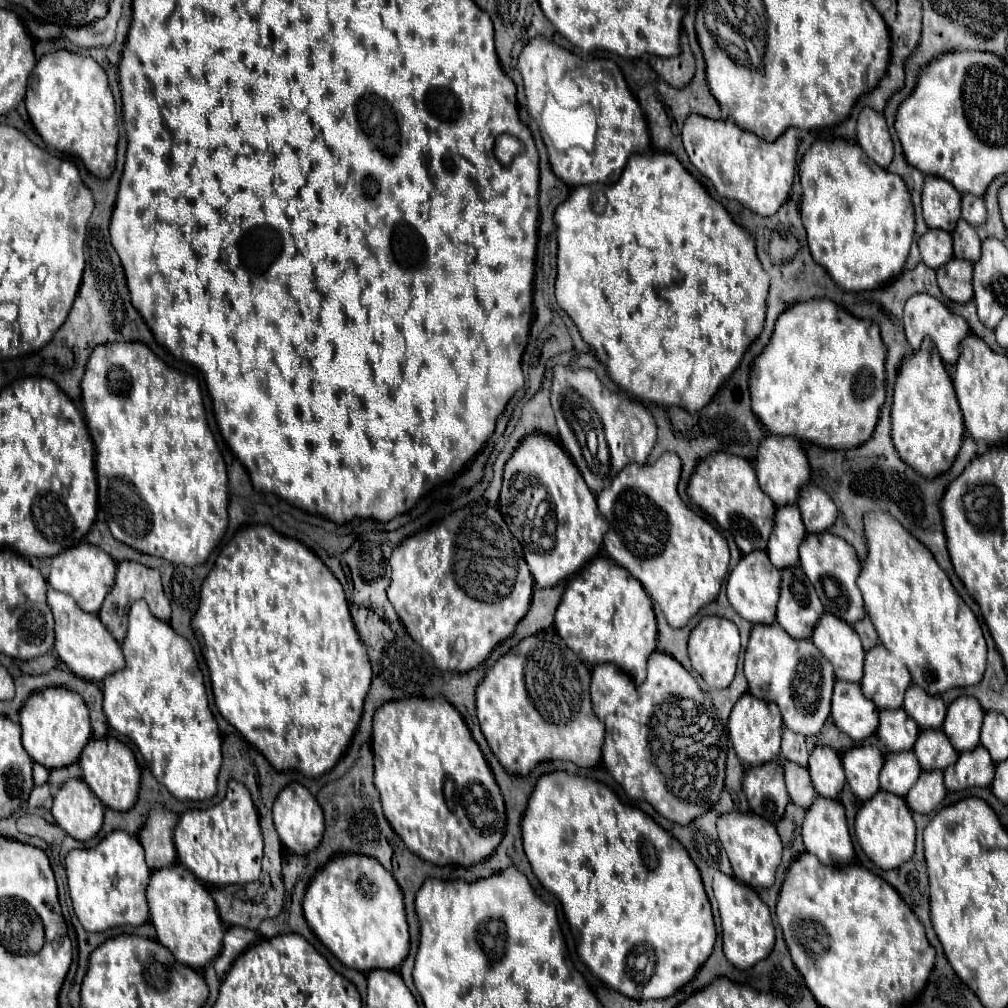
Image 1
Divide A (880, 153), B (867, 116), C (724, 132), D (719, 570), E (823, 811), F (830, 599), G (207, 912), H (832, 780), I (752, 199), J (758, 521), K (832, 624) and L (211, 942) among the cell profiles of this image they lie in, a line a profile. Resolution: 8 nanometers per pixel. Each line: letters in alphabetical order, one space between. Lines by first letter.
A B
C I
D
E
F
G L
H
J
K

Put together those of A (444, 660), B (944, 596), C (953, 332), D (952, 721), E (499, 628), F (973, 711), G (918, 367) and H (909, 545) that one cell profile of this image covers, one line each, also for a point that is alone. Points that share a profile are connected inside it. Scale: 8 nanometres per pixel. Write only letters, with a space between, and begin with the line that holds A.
A E
B H
C
D F
G

